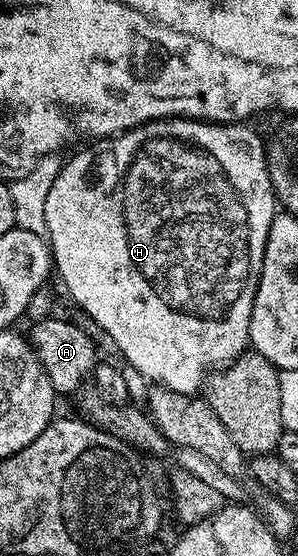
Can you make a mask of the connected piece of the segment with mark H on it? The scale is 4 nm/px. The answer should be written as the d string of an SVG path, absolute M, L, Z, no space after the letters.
M158 118L155 122L145 122L143 126L137 126L131 130L126 130L122 134L116 134L112 138L103 138L97 143L95 150L82 150L75 158L67 157L65 159L62 171L56 176L55 183L49 189L48 200L45 201L45 219L47 221L46 238L50 243L50 253L52 255L53 265L56 267L56 274L62 277L64 285L70 289L70 294L74 297L74 302L83 310L85 317L96 323L104 332L114 339L114 349L120 355L123 354L124 362L136 368L136 371L143 374L150 384L166 386L172 392L180 392L181 394L197 395L203 389L204 383L211 372L217 371L219 368L225 368L231 362L235 362L241 354L247 353L250 346L250 317L252 316L252 304L256 296L256 288L260 280L260 272L262 271L262 261L264 260L264 248L268 240L268 228L272 224L276 213L276 199L274 197L274 189L270 183L268 176L268 168L266 167L266 146L264 138L257 134L250 127L250 124L240 122L201 122L199 118Z

